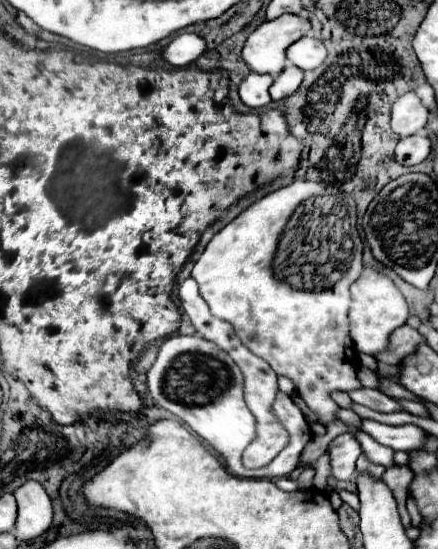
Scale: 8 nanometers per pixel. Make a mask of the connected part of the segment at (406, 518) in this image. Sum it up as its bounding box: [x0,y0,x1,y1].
[382,467,414,527]

